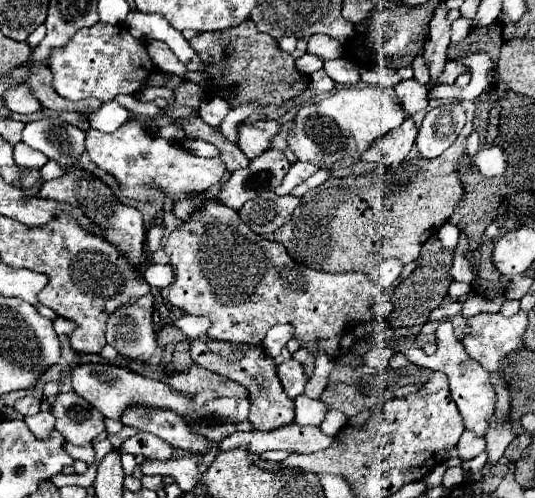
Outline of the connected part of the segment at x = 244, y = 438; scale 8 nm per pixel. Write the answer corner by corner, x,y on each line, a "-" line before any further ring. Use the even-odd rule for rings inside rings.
297,423
285,425
285,429
275,429
271,433
233,433
225,437
219,447
233,449
241,445
249,445
251,453
263,453
269,449
285,449
285,451
297,451
297,453
315,453
321,449
327,449
333,443
327,435
321,433
319,427
301,427

